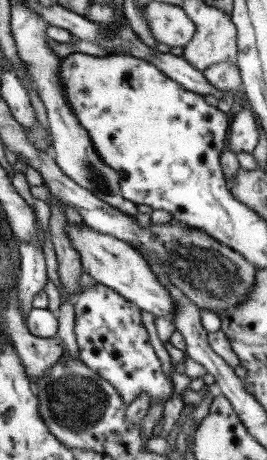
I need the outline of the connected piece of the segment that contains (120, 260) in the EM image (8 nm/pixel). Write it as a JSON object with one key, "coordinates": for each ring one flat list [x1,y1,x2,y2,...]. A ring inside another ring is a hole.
{"coordinates":[[71,227,69,236,72,245,81,253,83,271,88,272,100,285,114,290,119,296,133,302,144,312,150,312,155,317,162,316,168,320,174,319,174,303,168,290,158,281,156,274,148,267,148,263,135,249,122,240,101,234,100,231,83,227]]}

